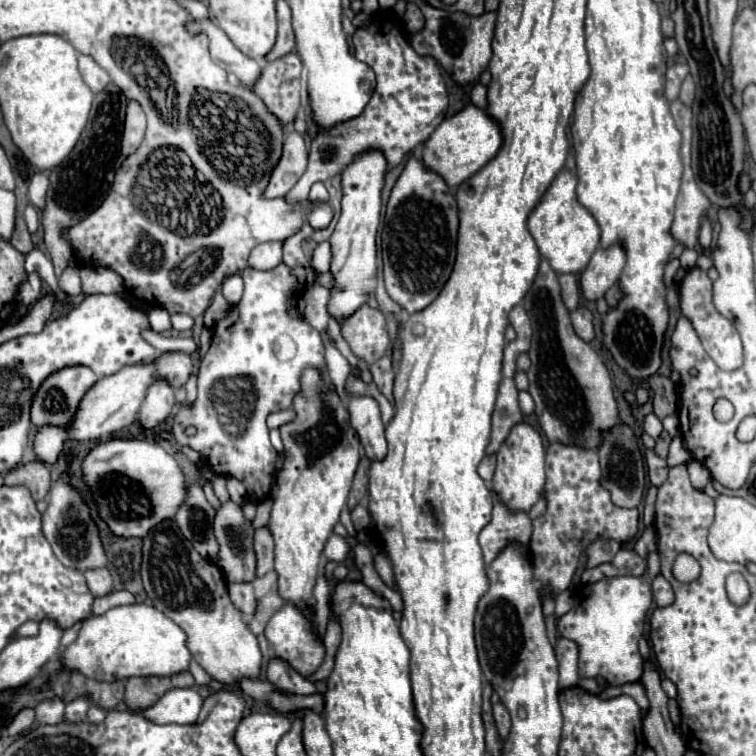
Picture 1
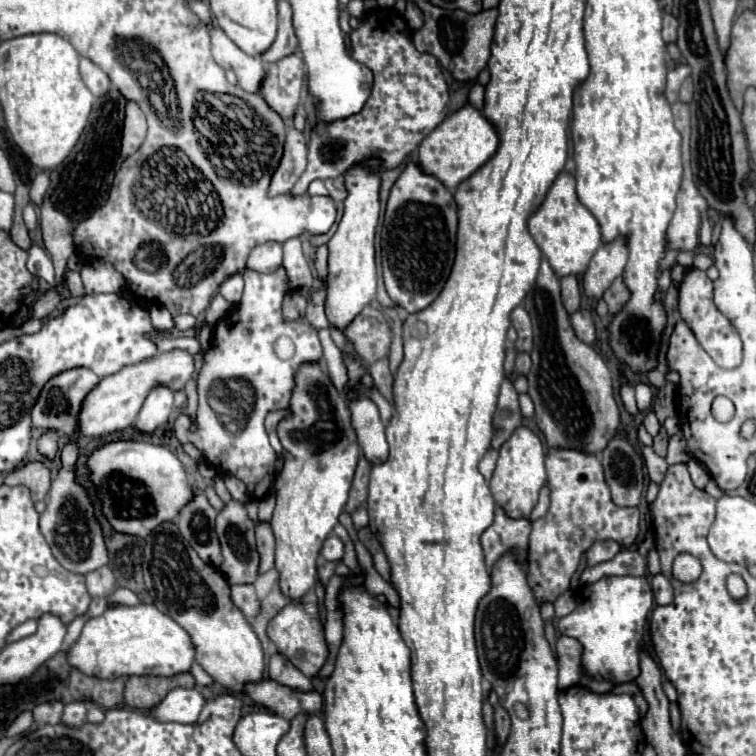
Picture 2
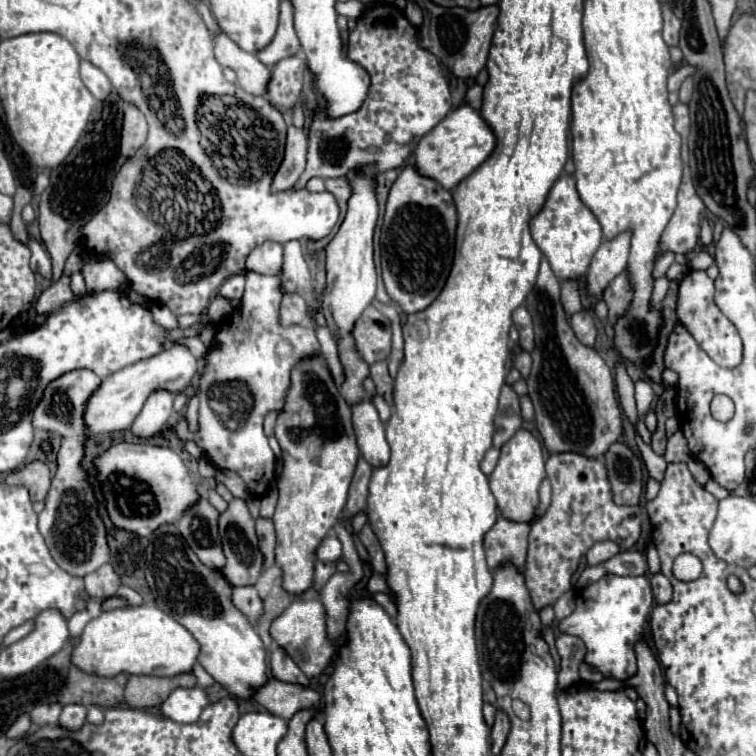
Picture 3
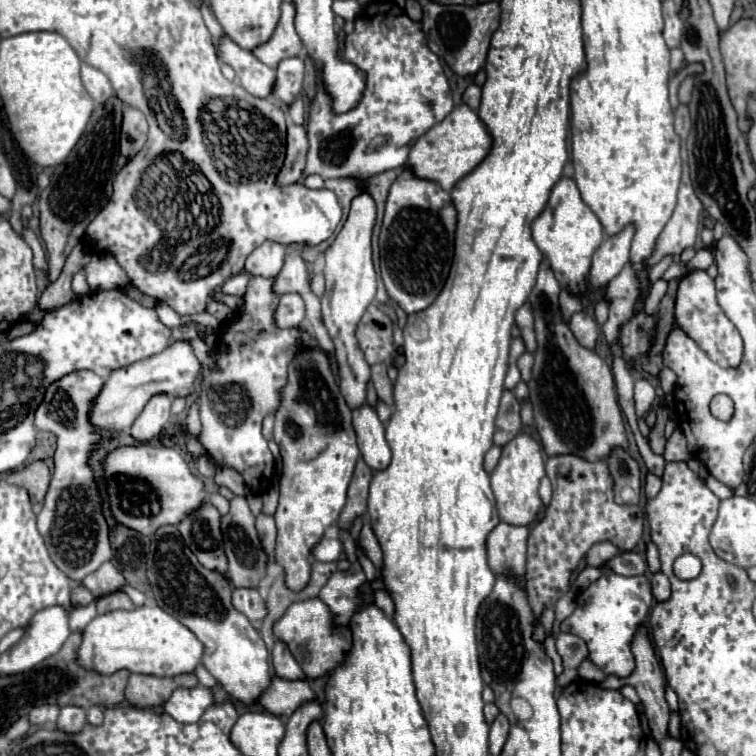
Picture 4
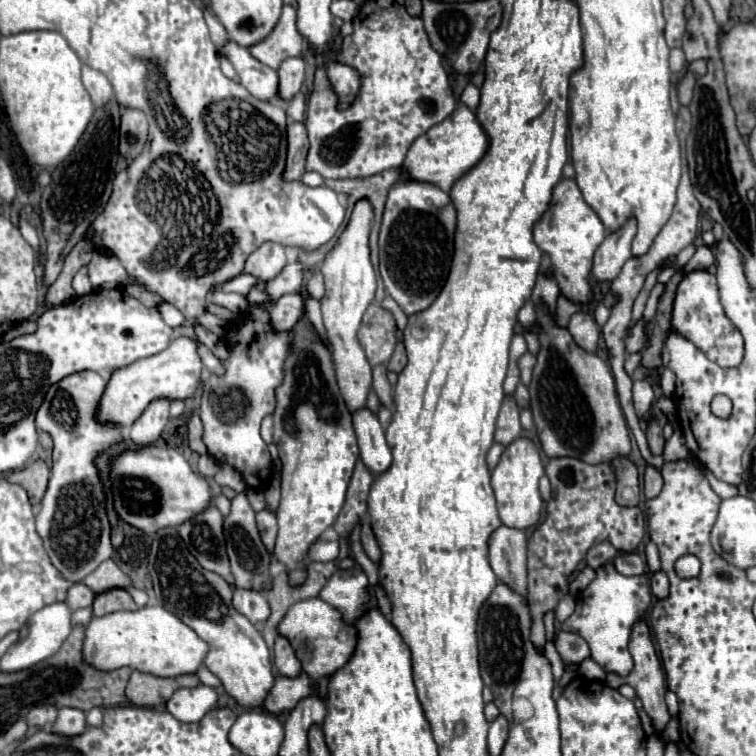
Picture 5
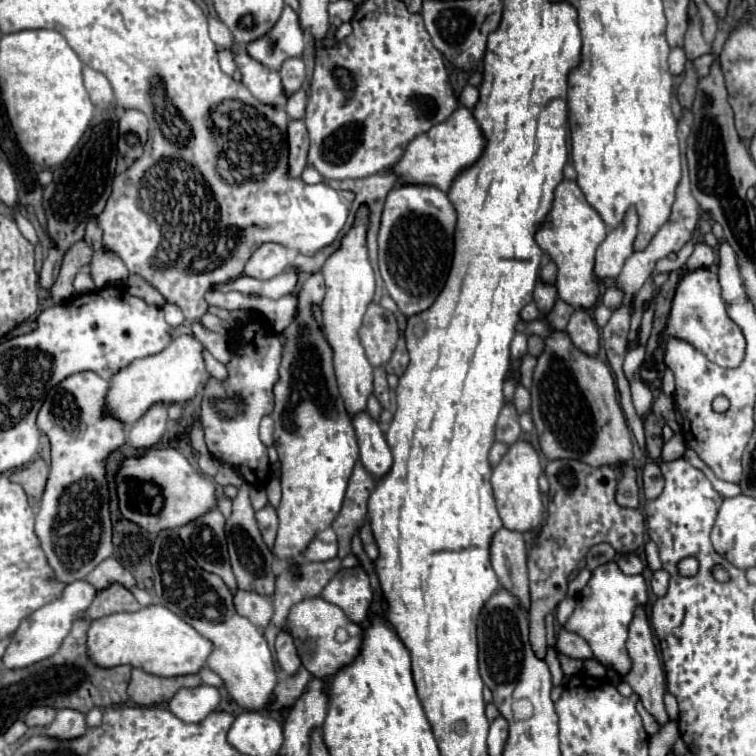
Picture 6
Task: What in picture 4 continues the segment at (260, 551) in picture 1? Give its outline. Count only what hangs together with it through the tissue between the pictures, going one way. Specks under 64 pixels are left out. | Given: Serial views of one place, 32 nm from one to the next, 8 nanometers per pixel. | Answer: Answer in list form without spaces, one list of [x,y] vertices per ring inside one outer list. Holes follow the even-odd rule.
[[[262,512],[258,514],[258,534],[260,534],[262,546],[272,562],[274,560],[274,542],[276,542],[276,524],[270,514],[262,514]]]

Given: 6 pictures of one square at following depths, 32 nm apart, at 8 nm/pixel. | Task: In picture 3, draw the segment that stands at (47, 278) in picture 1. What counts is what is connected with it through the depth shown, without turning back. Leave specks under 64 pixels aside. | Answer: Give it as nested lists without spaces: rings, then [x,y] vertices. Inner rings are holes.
[[[28,234],[28,248],[32,250],[32,258],[30,258],[30,266],[32,268],[36,268],[44,278],[48,278],[50,280],[50,260],[48,260],[48,254],[46,254],[46,250],[44,250],[44,246],[36,240],[36,238],[32,238],[30,234]]]

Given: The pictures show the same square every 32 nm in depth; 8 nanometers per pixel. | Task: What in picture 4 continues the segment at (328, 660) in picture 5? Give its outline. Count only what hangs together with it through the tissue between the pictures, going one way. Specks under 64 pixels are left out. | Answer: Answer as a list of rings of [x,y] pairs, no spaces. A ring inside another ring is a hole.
[[[310,598],[302,602],[294,602],[286,614],[274,624],[274,634],[278,640],[286,642],[298,664],[302,666],[306,678],[320,678],[330,674],[336,666],[340,666],[346,654],[352,648],[352,632],[348,626],[340,626],[334,622],[334,614],[320,598]]]

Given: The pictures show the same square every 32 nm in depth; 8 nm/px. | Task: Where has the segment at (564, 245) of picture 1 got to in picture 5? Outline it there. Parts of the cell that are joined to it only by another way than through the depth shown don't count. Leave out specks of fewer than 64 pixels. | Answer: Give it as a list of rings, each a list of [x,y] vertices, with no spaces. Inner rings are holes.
[[[560,180],[554,188],[550,210],[534,228],[534,240],[542,252],[546,252],[554,266],[554,278],[558,282],[560,294],[575,303],[589,304],[593,299],[593,286],[590,284],[592,256],[600,242],[606,238],[606,228],[598,214],[584,202],[580,188],[574,180]]]

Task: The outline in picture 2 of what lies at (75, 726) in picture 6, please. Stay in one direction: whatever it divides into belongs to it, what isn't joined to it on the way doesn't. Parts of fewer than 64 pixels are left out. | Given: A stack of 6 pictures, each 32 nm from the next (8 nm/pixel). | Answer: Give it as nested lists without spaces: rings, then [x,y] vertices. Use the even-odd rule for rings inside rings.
[[[72,702],[64,706],[62,712],[62,724],[68,726],[80,726],[86,722],[86,704],[84,702]]]

